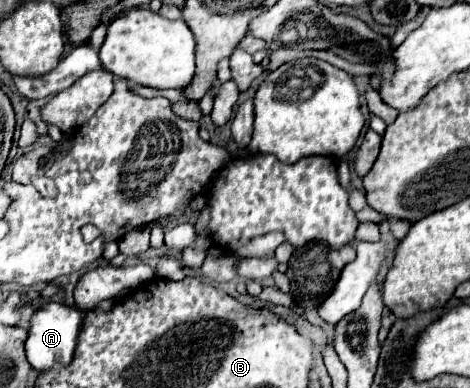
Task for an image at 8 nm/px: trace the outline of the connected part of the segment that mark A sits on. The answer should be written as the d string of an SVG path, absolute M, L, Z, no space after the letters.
M45 303L43 307L39 307L33 317L31 317L31 327L29 327L29 337L25 341L25 351L27 351L27 359L29 363L37 369L49 369L55 363L69 363L73 359L73 351L77 345L77 333L81 329L81 317L85 313L69 307L69 305L61 305L61 303Z

